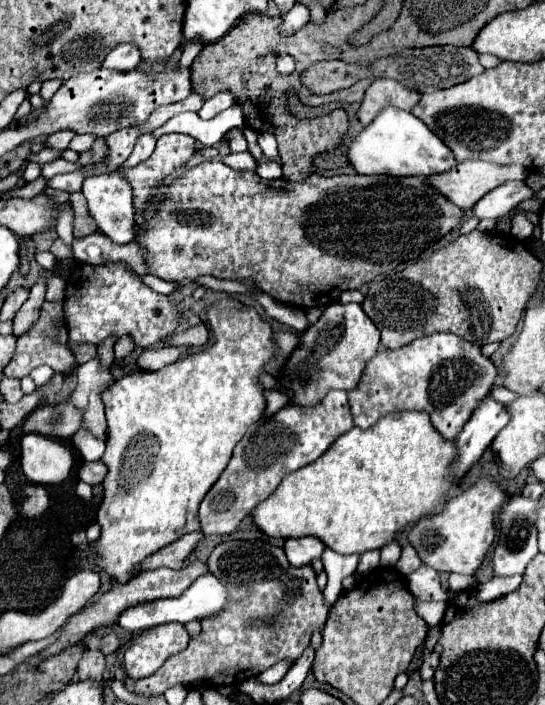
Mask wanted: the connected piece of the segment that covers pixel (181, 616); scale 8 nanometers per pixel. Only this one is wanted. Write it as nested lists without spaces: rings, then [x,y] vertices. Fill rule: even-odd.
[[[206,574],[206,576],[200,576],[180,598],[154,600],[150,604],[138,604],[134,608],[128,608],[120,616],[120,626],[126,628],[128,632],[140,632],[140,630],[148,630],[148,628],[154,628],[154,626],[170,624],[170,622],[186,624],[186,622],[192,622],[192,620],[204,620],[204,618],[210,618],[210,616],[216,616],[218,612],[222,612],[226,602],[228,602],[226,586],[216,576]]]

